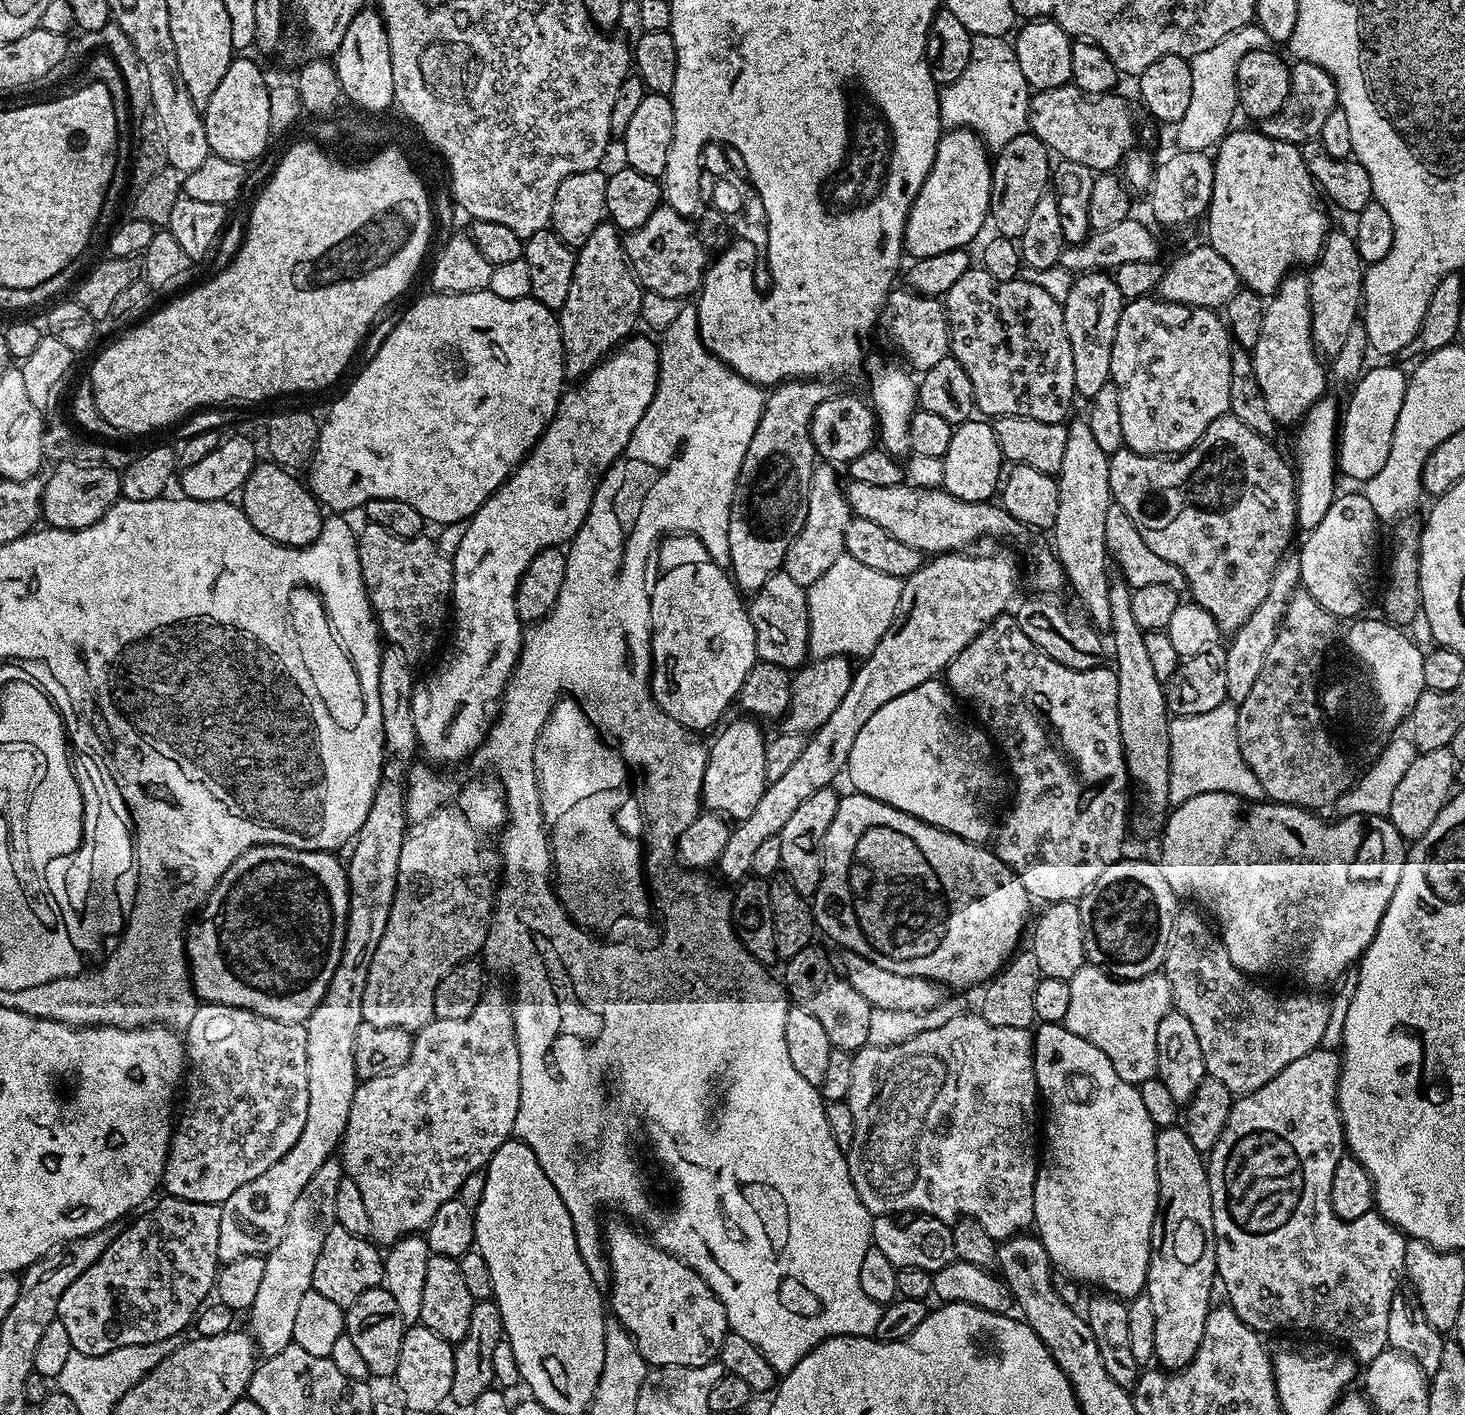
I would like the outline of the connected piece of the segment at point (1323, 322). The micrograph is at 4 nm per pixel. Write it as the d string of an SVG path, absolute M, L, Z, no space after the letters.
M1329 231L1324 240L1324 249L1320 251L1320 259L1311 269L1308 282L1312 303L1312 341L1325 357L1334 357L1338 350L1342 350L1350 330L1358 322L1362 312L1364 273L1353 233Z

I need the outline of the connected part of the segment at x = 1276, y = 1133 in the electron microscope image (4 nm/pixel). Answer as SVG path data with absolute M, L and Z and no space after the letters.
M1327 1046L1315 1048L1310 1054L1302 1054L1302 1058L1294 1058L1294 1062L1290 1062L1290 1066L1286 1066L1274 1078L1270 1078L1270 1082L1266 1082L1266 1086L1262 1086L1253 1092L1245 1092L1239 1098L1233 1099L1232 1107L1228 1109L1228 1117L1226 1124L1222 1130L1222 1134L1218 1138L1218 1142L1213 1146L1211 1152L1206 1156L1206 1167L1208 1169L1208 1181L1210 1182L1210 1198L1212 1199L1212 1213L1214 1214L1214 1238L1216 1239L1216 1274L1219 1283L1224 1283L1224 1292L1228 1295L1227 1303L1238 1314L1238 1318L1242 1318L1242 1322L1247 1328L1253 1328L1255 1332L1267 1334L1267 1332L1292 1332L1297 1328L1300 1332L1321 1332L1324 1336L1333 1336L1336 1340L1341 1340L1345 1344L1343 1347L1361 1365L1367 1366L1374 1358L1378 1358L1378 1354L1382 1354L1388 1348L1388 1335L1386 1334L1386 1321L1390 1319L1390 1302L1398 1294L1396 1288L1402 1284L1404 1276L1404 1259L1406 1258L1406 1246L1408 1240L1399 1228L1395 1228L1393 1224L1384 1219L1379 1212L1373 1210L1362 1214L1362 1218L1354 1218L1353 1220L1343 1220L1338 1218L1338 1214L1334 1214L1334 1210L1330 1206L1330 1181L1334 1179L1334 1166L1346 1154L1346 1141L1344 1139L1344 1123L1340 1121L1340 1106L1336 1103L1336 1085L1340 1083L1340 1057L1334 1051L1331 1052Z

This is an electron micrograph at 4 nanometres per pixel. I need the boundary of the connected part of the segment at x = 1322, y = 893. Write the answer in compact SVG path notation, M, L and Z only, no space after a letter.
M1216 792L1198 794L1167 813L1162 832L1168 836L1161 838L1160 856L1158 855L1162 875L1170 882L1170 890L1174 890L1174 894L1181 901L1193 900L1194 903L1201 904L1196 905L1201 909L1208 908L1207 915L1218 929L1226 954L1230 954L1230 962L1234 962L1234 966L1238 966L1238 970L1248 976L1264 978L1260 976L1266 975L1267 972L1293 972L1302 983L1309 984L1312 987L1309 989L1312 990L1320 990L1323 984L1334 983L1351 964L1353 967L1364 955L1382 922L1382 914L1386 914L1386 906L1390 906L1390 898L1394 898L1394 886L1398 886L1398 878L1402 878L1406 841L1398 834L1392 821L1382 816L1340 816L1335 818L1336 820L1328 821L1320 816L1323 815L1307 808L1297 808L1295 804L1247 804L1234 793Z

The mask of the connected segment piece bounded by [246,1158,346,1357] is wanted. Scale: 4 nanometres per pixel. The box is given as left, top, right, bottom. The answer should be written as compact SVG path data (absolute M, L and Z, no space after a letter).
M329 1158L322 1162L322 1166L315 1171L314 1176L310 1178L306 1186L302 1189L302 1194L298 1194L294 1201L294 1207L290 1210L290 1218L286 1218L286 1230L282 1234L278 1246L264 1256L266 1262L266 1271L262 1273L262 1283L258 1289L258 1298L254 1298L250 1311L247 1313L248 1325L247 1331L256 1342L257 1349L265 1357L278 1354L286 1350L286 1346L292 1343L294 1334L294 1318L298 1315L298 1306L302 1303L302 1298L307 1292L312 1291L312 1275L314 1274L314 1265L318 1262L318 1254L322 1251L322 1242L326 1242L326 1234L337 1227L336 1215L334 1214L335 1196L338 1194L338 1182L345 1179L343 1163L339 1159Z

